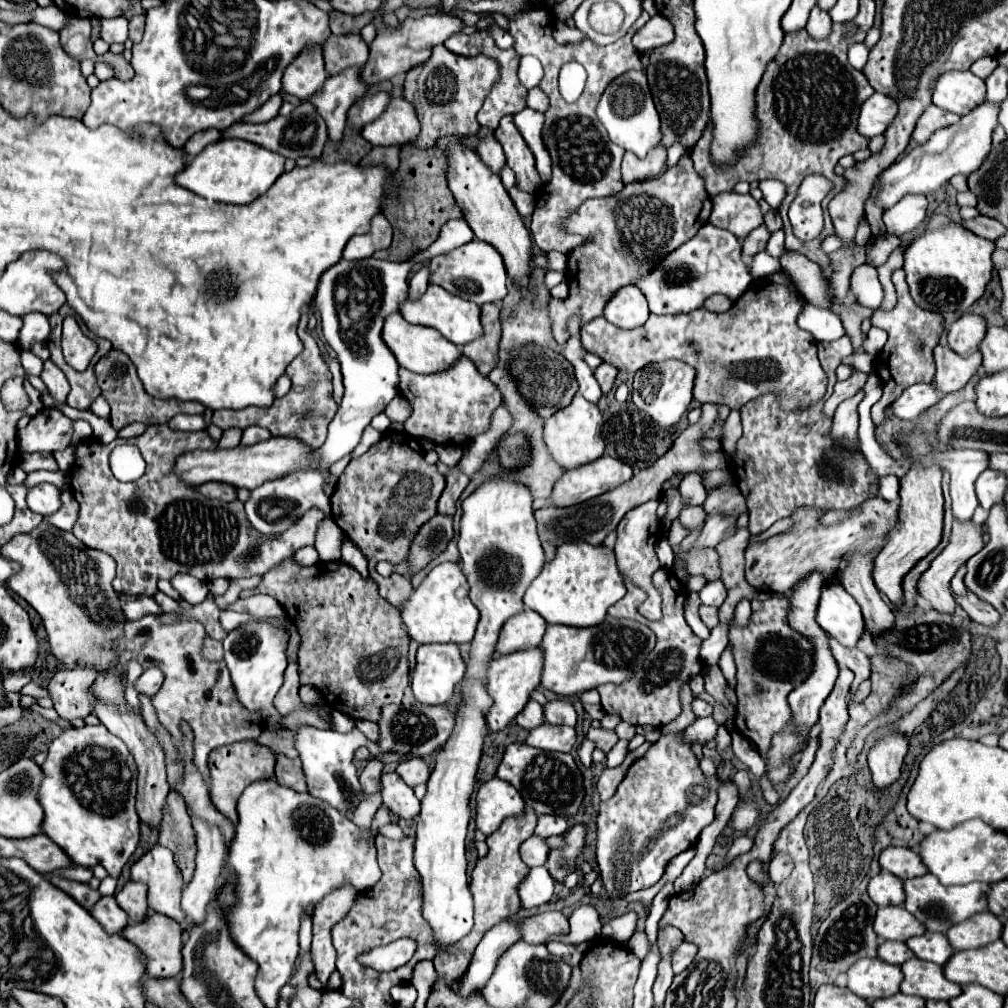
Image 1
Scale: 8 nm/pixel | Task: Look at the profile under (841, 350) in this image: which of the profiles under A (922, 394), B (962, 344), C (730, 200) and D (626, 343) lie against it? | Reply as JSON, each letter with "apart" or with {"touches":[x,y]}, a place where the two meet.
{"A":"apart","B":"apart","C":"apart","D":{"touches":[822,369]}}

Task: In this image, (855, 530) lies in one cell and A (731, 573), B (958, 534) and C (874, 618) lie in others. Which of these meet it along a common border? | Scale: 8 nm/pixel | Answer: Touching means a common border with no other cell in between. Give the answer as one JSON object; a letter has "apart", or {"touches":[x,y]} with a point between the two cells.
{"A":{"touches":[744,573]},"B":"apart","C":{"touches":[849,561]}}

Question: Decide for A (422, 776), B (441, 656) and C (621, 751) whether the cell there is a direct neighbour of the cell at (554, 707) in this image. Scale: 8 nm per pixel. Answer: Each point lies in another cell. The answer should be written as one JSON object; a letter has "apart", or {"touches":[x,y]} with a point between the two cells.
{"A":"apart","B":"apart","C":"apart"}

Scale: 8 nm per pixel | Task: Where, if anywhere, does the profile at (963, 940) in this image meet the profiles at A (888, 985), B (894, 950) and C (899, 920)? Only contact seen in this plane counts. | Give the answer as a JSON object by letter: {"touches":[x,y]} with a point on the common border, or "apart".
{"A":"apart","B":"apart","C":"apart"}

